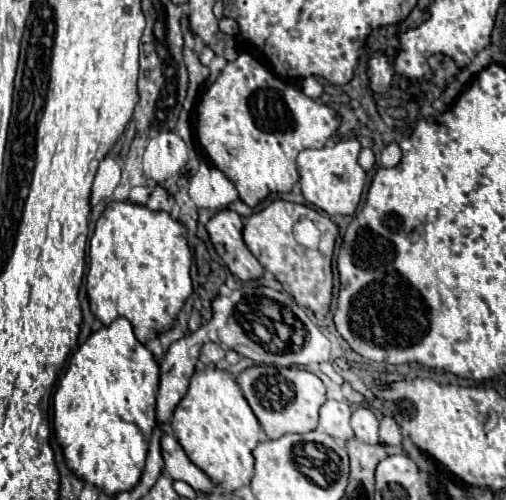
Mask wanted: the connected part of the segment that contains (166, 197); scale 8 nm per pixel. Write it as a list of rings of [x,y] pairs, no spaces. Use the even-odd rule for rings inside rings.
[[[156,185],[150,193],[150,199],[148,199],[148,207],[152,207],[154,211],[156,209],[162,209],[162,211],[172,211],[174,207],[174,197],[160,185]]]

